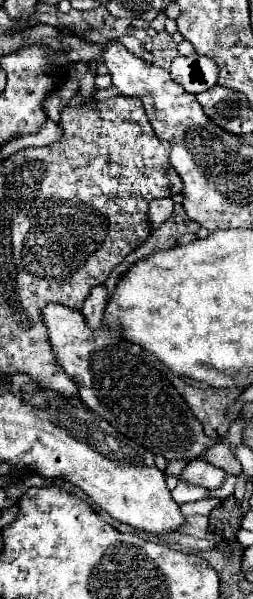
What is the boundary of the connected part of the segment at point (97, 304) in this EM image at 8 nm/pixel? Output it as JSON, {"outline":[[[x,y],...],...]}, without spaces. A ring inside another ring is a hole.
{"outline":[[[96,286],[92,290],[92,294],[88,296],[88,300],[84,302],[84,308],[82,308],[82,314],[86,316],[88,324],[92,328],[100,328],[102,326],[102,320],[104,320],[104,312],[106,312],[106,304],[108,304],[108,292],[104,286]]]}

